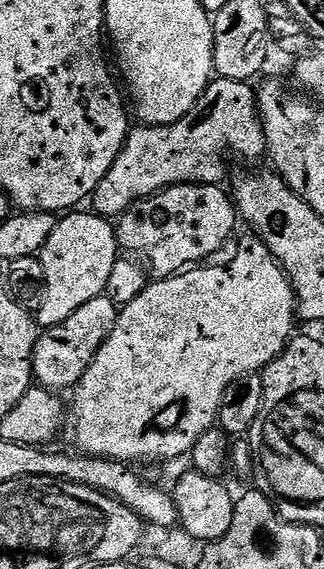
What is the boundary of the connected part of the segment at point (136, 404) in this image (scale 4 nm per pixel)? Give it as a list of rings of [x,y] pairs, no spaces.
[[[258,238],[250,239],[236,250],[235,257],[228,264],[212,263],[210,266],[195,266],[190,270],[180,272],[178,276],[170,276],[168,280],[155,280],[148,283],[139,297],[121,308],[109,338],[103,343],[101,350],[97,350],[89,370],[85,370],[85,374],[73,389],[75,401],[69,404],[69,424],[71,420],[71,432],[75,435],[76,446],[74,447],[80,453],[124,462],[175,460],[178,456],[186,457],[194,450],[198,439],[216,427],[219,407],[229,385],[237,383],[245,376],[262,373],[267,365],[285,351],[287,343],[290,342],[293,333],[296,331],[295,291],[289,282],[289,278],[284,274],[283,267],[276,262],[275,255]]]

